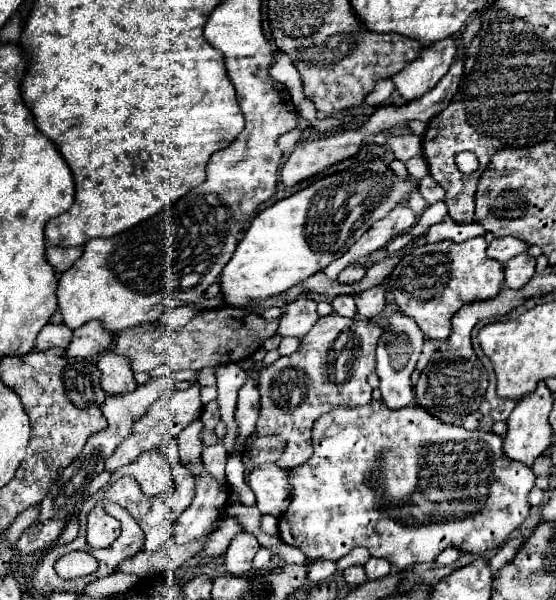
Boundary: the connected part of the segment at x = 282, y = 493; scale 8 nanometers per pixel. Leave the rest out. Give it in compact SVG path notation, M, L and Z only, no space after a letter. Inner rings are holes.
M278 463L258 465L250 473L250 489L260 502L262 514L280 517L280 513L284 513L284 509L288 507L288 501L292 499L292 485L288 481L288 473L290 469L284 469Z

